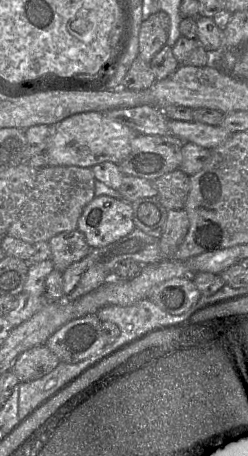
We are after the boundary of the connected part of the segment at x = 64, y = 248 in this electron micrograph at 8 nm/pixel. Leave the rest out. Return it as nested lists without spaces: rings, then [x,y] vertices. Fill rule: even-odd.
[[[77,229],[63,232],[48,241],[54,269],[64,271],[71,264],[86,257],[91,250],[83,233]]]

